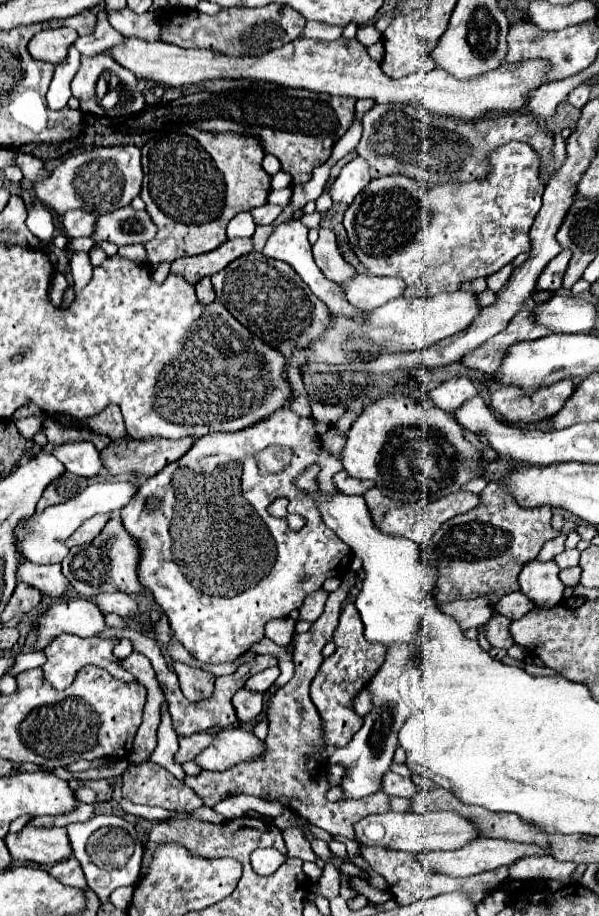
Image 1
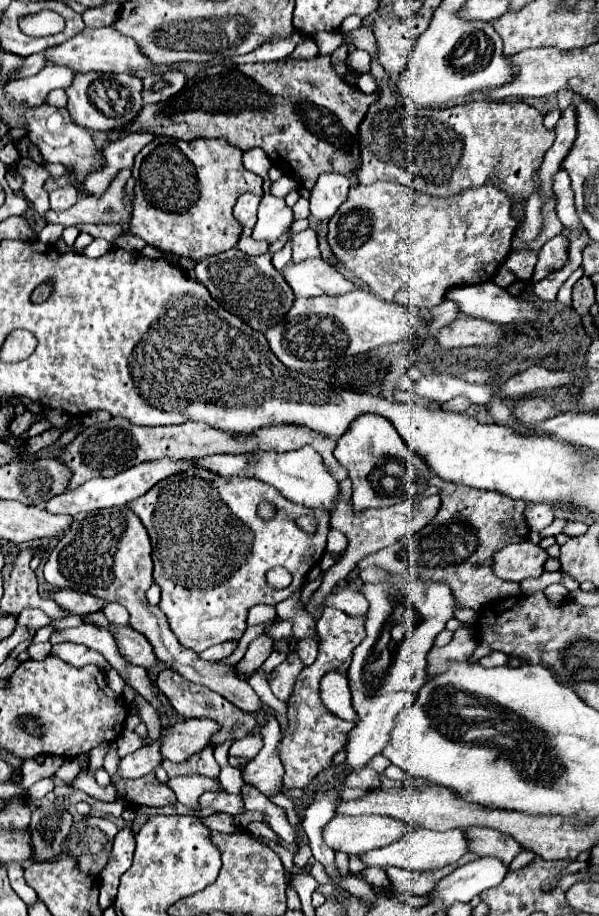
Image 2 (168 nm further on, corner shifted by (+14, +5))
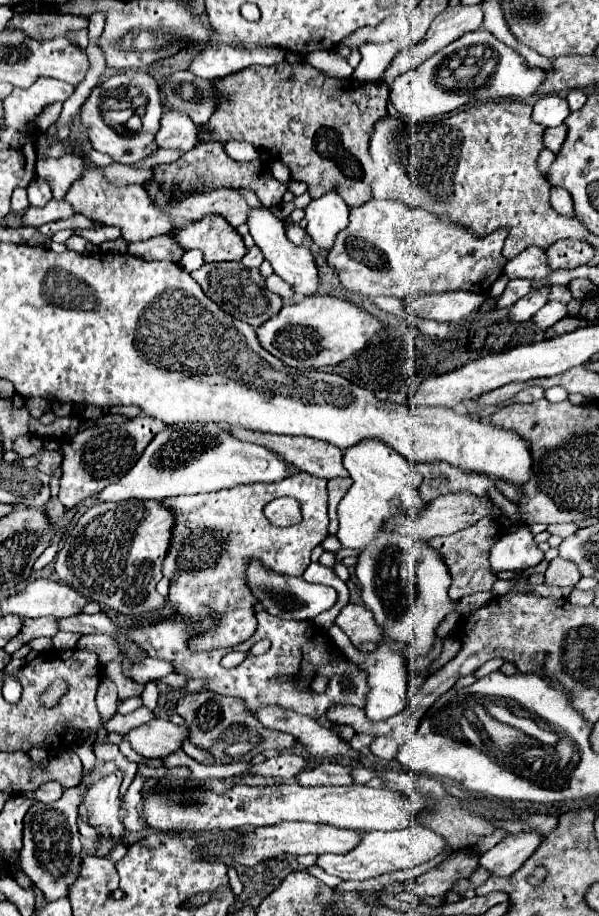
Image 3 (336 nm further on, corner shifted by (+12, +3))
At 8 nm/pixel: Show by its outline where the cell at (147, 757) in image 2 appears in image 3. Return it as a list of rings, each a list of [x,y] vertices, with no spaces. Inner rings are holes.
[[[116,770],[114,774],[98,780],[86,792],[80,804],[80,820],[88,820],[94,828],[120,840],[124,836],[124,824],[120,820],[120,800],[118,786],[124,780],[124,772]]]

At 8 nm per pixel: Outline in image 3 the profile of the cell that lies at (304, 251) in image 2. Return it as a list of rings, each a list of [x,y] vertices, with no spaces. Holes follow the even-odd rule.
[[[290,226],[290,228],[286,228],[288,240],[290,240],[292,244],[296,244],[296,246],[302,246],[302,244],[304,244],[304,234],[306,234],[306,230],[300,228],[300,226]]]

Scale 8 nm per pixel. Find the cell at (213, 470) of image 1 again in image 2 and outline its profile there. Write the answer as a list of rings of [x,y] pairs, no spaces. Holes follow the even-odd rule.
[[[188,470],[188,474],[176,474],[176,478],[168,478],[168,482],[156,484],[148,494],[136,498],[128,504],[142,524],[146,526],[152,540],[152,558],[154,558],[154,582],[162,588],[160,608],[168,616],[170,630],[176,634],[178,642],[184,648],[194,650],[196,654],[204,652],[214,644],[222,644],[228,640],[240,640],[246,632],[246,616],[248,610],[256,604],[278,604],[278,600],[288,598],[296,588],[300,588],[304,576],[316,564],[318,556],[324,554],[326,534],[330,530],[328,512],[324,508],[308,508],[294,502],[288,502],[278,490],[272,486],[264,486],[260,482],[240,482],[240,478],[232,478],[232,482],[224,482],[216,478],[216,474],[208,474],[208,470]],[[260,502],[276,504],[278,512],[274,520],[260,520],[256,508]],[[304,514],[314,514],[318,518],[318,530],[314,534],[306,534],[298,528],[296,518]],[[274,566],[284,566],[292,574],[292,584],[284,590],[276,590],[268,586],[266,572]]]

